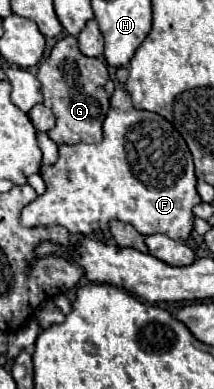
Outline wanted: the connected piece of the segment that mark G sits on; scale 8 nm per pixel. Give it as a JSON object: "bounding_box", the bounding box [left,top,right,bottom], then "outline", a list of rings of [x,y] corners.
{"bounding_box":[38,37,108,145],"outline":[[[62,37],[50,51],[50,57],[38,65],[38,81],[42,83],[44,107],[56,117],[54,129],[46,131],[48,137],[62,145],[74,143],[100,143],[102,123],[108,113],[108,95],[104,83],[108,81],[108,65],[104,57],[86,57],[80,53],[74,37]]]}

